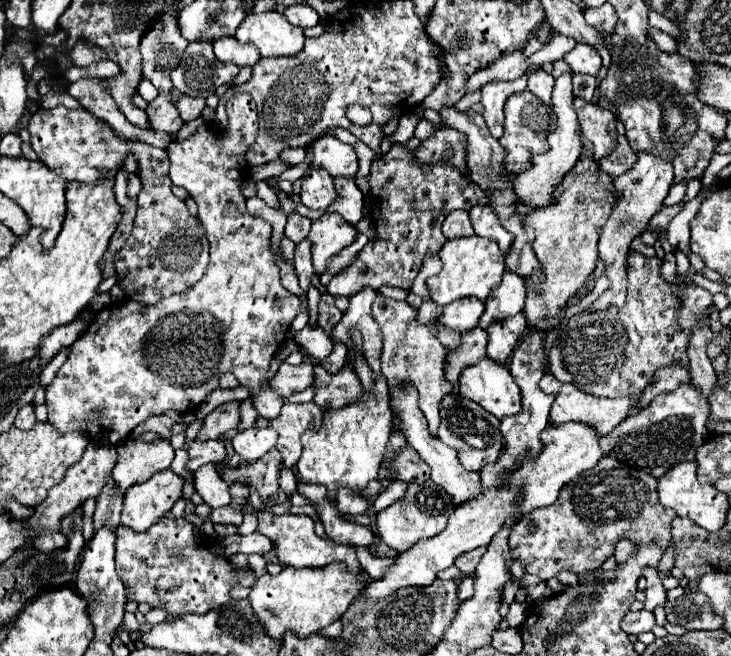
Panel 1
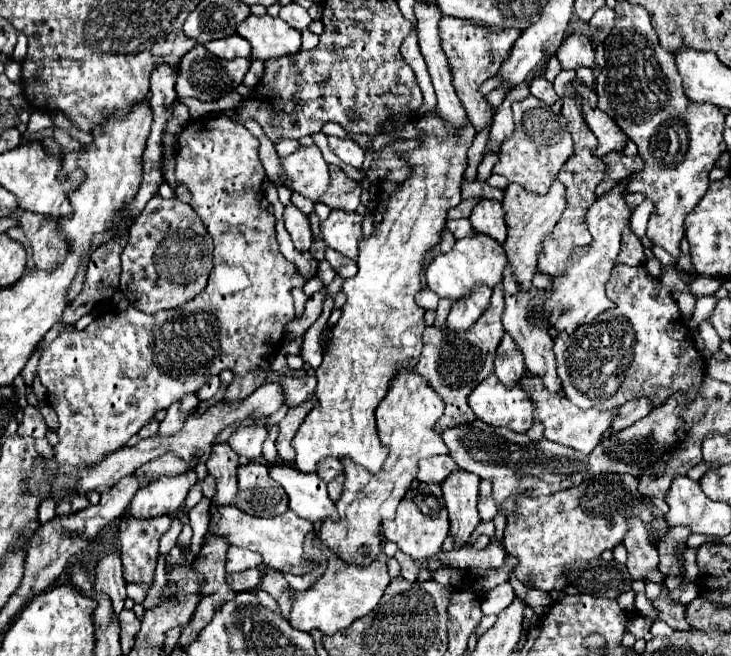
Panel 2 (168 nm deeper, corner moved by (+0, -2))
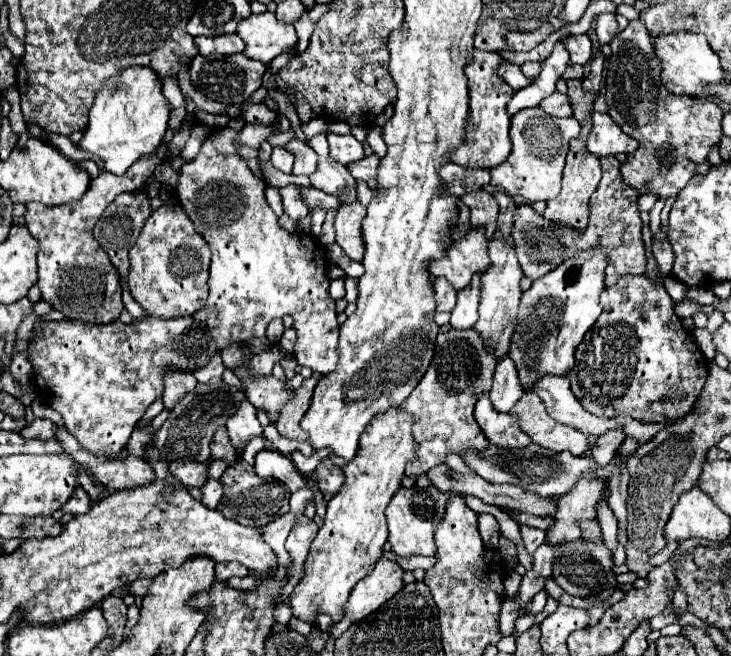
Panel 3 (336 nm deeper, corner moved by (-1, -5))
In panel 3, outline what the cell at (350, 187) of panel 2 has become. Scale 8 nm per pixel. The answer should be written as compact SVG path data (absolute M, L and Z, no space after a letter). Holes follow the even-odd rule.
M315 135L309 139L309 145L319 155L317 173L311 175L311 185L321 189L323 193L331 193L339 197L339 203L353 203L357 201L357 181L351 177L349 169L339 165L329 157L329 145L325 135Z

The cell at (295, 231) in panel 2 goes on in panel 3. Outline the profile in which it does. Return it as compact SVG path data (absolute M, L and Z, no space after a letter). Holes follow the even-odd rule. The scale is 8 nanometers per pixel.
M287 185L287 187L281 187L279 189L281 197L283 197L283 209L285 213L293 219L293 221L299 221L303 217L307 217L307 207L303 205L301 201L301 195L299 195L299 189L295 185Z

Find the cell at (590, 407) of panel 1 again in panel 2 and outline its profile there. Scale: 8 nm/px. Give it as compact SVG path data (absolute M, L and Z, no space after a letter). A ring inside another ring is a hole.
M524 376L520 380L520 388L530 396L530 400L536 404L536 416L534 420L544 426L544 436L552 442L558 442L562 446L570 446L582 454L590 454L594 450L594 446L598 446L600 436L610 428L612 424L612 414L610 412L602 412L602 410L580 410L578 406L574 406L570 400L566 400L564 396L552 394L542 386L540 378L534 376Z

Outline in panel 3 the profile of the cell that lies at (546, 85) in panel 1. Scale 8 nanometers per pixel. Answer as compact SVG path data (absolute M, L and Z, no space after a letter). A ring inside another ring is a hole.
M555 91L549 97L545 97L539 107L543 107L545 113L553 115L553 117L571 117L571 105L569 105L569 97Z

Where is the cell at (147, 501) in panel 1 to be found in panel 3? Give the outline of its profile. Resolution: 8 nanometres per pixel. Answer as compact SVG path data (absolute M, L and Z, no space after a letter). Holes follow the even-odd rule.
M171 463L169 471L183 487L201 487L207 481L207 463Z

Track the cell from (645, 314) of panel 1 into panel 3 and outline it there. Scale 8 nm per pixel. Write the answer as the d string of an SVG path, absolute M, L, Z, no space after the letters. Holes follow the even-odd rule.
M625 275L615 285L603 289L601 307L601 317L579 343L575 365L567 371L571 391L579 403L593 415L629 415L637 421L675 421L675 417L689 413L703 389L709 363L695 345L693 335L675 315L675 303L667 295L663 283L653 283L645 275Z

